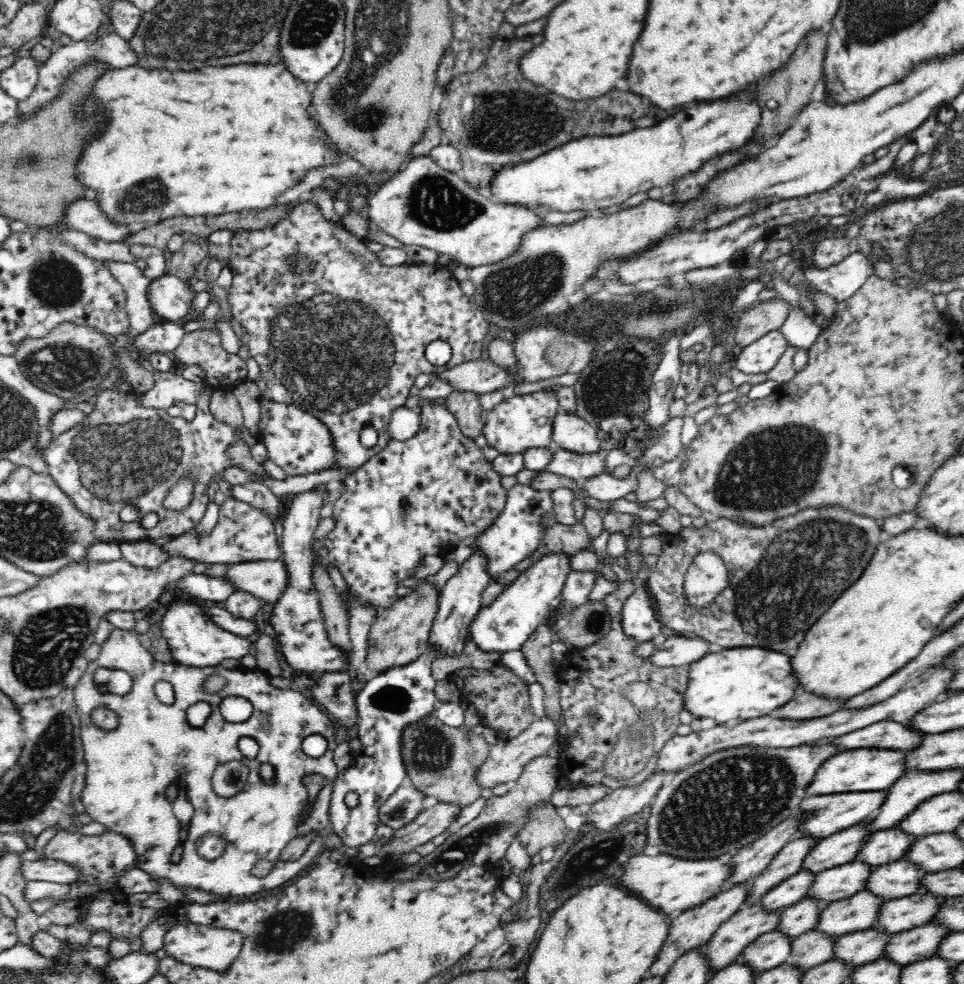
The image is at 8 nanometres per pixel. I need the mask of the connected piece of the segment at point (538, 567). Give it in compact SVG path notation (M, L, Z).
M566 552L547 553L530 564L487 606L481 608L470 624L470 635L482 651L507 653L520 650L523 642L544 622L548 611L560 599L566 578L573 571Z

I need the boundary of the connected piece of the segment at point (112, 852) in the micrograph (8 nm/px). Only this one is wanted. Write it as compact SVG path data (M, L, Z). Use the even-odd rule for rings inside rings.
M59 831L45 846L44 857L60 859L66 863L80 867L86 883L106 883L112 881L114 875L133 864L137 858L134 843L124 834L107 831L100 836L84 836L82 833Z

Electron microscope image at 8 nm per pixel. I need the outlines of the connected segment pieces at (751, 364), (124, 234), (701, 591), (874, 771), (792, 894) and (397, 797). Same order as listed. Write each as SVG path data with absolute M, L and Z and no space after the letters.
M781 330L767 332L742 350L735 368L744 374L768 373L775 368L788 347L789 343Z
M93 197L82 198L69 205L63 222L67 222L74 231L84 232L106 242L124 242L138 232L128 224L113 222Z
M698 551L686 569L683 593L690 606L706 610L728 588L730 569L720 555Z
M854 748L843 750L822 762L815 772L812 782L807 786L808 796L839 792L864 792L867 790L886 790L896 784L907 770L908 752L888 750L888 748Z
M802 869L773 886L760 898L762 905L768 909L783 910L808 897L808 892L816 880L817 872Z
M407 781L400 785L380 807L381 825L386 825L394 831L407 828L424 812L426 793Z

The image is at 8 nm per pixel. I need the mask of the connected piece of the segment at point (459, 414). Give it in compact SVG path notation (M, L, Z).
M454 389L446 398L448 410L458 419L458 426L466 436L475 438L483 432L480 416L484 410L479 401L479 394L472 391Z

